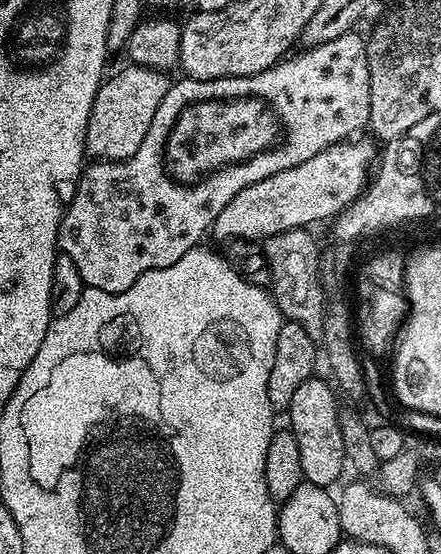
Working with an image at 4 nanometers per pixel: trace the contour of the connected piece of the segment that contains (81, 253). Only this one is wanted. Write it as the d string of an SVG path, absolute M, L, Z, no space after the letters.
M360 33L334 37L334 41L326 41L317 47L301 50L301 55L293 54L262 73L210 81L187 77L180 77L177 83L175 80L169 86L166 97L162 97L162 105L158 105L158 113L154 113L154 121L150 121L150 129L146 129L146 138L142 140L142 145L138 145L138 153L134 153L134 157L129 159L89 162L80 173L74 197L65 206L56 241L63 255L70 257L70 261L78 265L78 273L85 287L102 289L106 293L122 293L130 289L130 285L134 285L134 281L138 281L142 273L150 269L166 269L166 265L174 265L174 261L178 261L182 253L197 246L203 240L200 238L211 232L213 221L218 217L218 213L222 213L222 209L226 209L226 205L230 205L230 197L234 197L234 193L242 193L246 185L254 185L254 181L274 177L274 173L282 173L282 169L294 169L294 165L302 165L302 161L310 161L314 153L322 153L322 149L330 145L343 143L359 136L363 132L360 130L368 127L370 69L366 65L365 36L356 34Z

